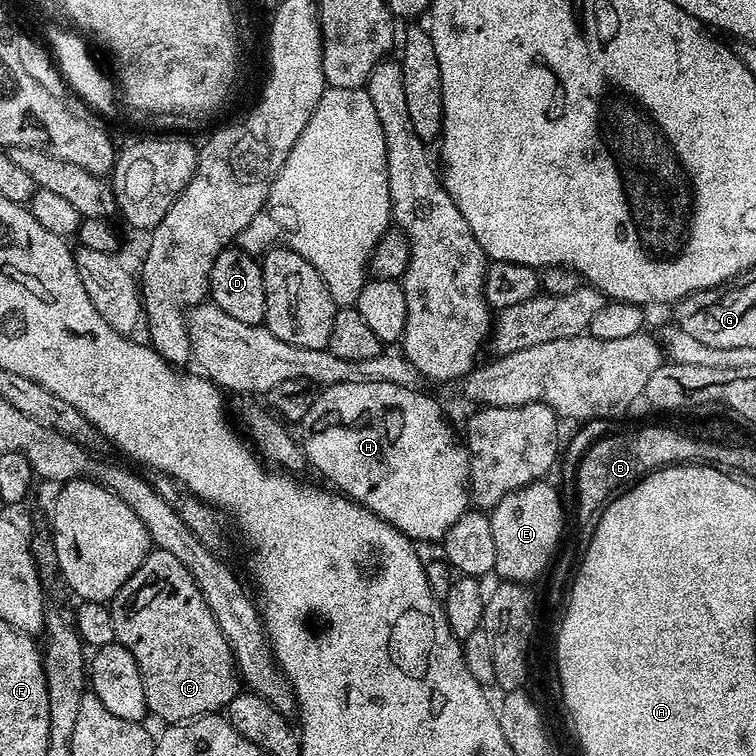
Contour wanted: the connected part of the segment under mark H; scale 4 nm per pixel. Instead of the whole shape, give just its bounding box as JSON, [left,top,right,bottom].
[299,382,469,542]

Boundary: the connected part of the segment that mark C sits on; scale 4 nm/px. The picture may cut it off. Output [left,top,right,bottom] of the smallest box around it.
[110,548,242,725]

